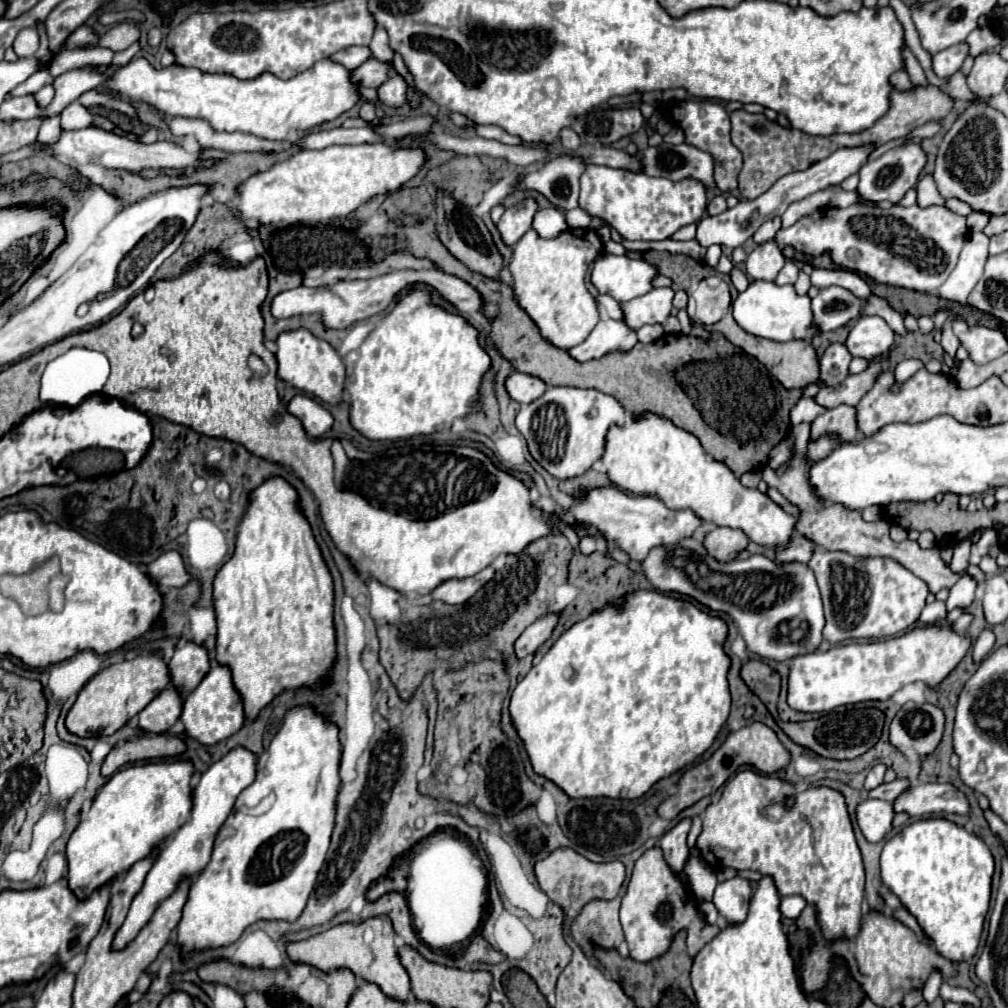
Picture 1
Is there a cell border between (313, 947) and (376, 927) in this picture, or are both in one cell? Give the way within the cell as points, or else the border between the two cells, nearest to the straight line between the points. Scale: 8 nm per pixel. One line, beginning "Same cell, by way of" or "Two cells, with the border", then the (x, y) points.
Same cell, by way of (353, 944), (359, 930), (370, 923)

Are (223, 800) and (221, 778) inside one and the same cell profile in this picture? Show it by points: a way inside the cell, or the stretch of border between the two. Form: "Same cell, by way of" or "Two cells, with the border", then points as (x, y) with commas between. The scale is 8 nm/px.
Same cell, by way of (209, 790)

